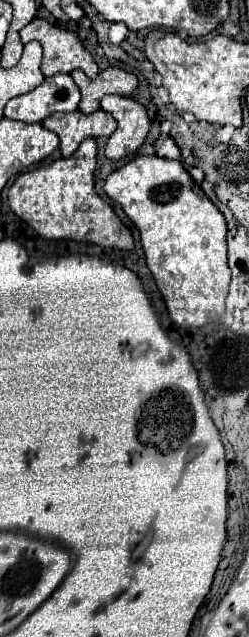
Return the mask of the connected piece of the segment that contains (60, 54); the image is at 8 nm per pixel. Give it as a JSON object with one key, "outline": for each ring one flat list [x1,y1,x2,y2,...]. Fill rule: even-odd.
{"outline":[[34,19,22,29,20,37,22,43,28,43,32,39,42,43,44,77,52,77,58,73,72,73,74,69,82,69,88,77,98,75,98,65,94,57,84,49,80,37,74,31,60,29,48,23,46,19]]}

